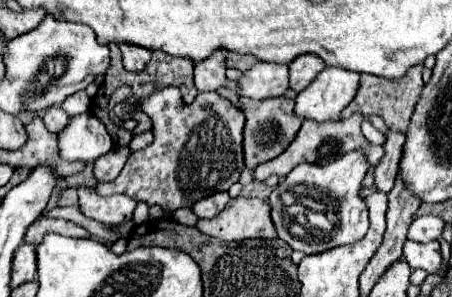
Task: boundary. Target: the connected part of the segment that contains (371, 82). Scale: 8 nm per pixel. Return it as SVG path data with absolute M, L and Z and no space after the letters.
M415 65L405 77L403 81L389 81L389 79L383 79L383 77L375 77L375 75L361 75L361 85L359 85L359 91L357 91L357 97L343 109L341 113L341 119L347 119L351 113L361 113L365 117L369 117L371 113L373 115L379 115L383 117L387 129L399 129L399 133L407 133L407 125L411 123L411 115L413 115L413 109L419 101L419 93L423 89L423 81L421 81L421 69L423 65Z

